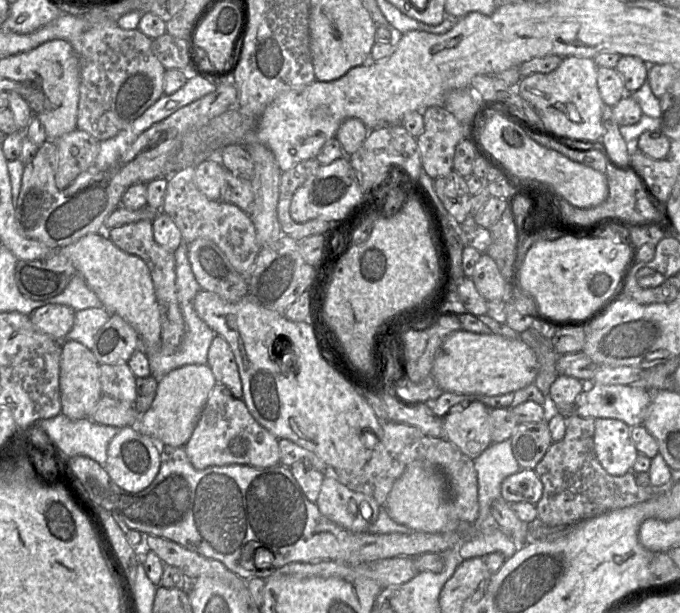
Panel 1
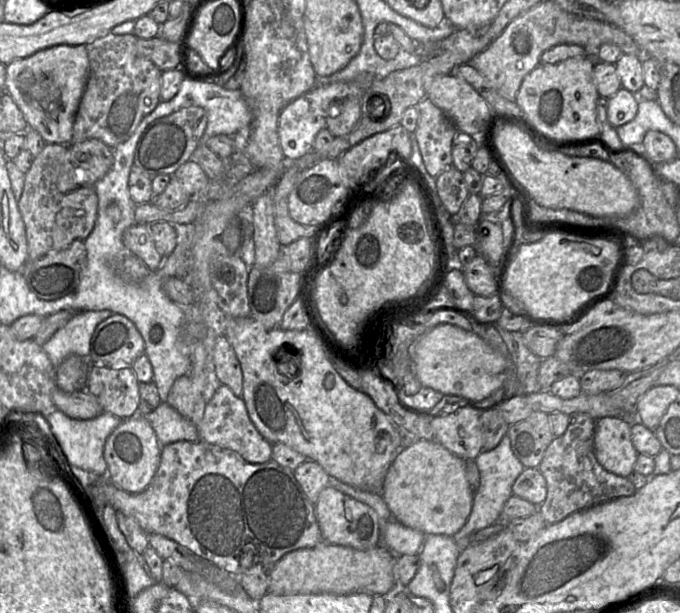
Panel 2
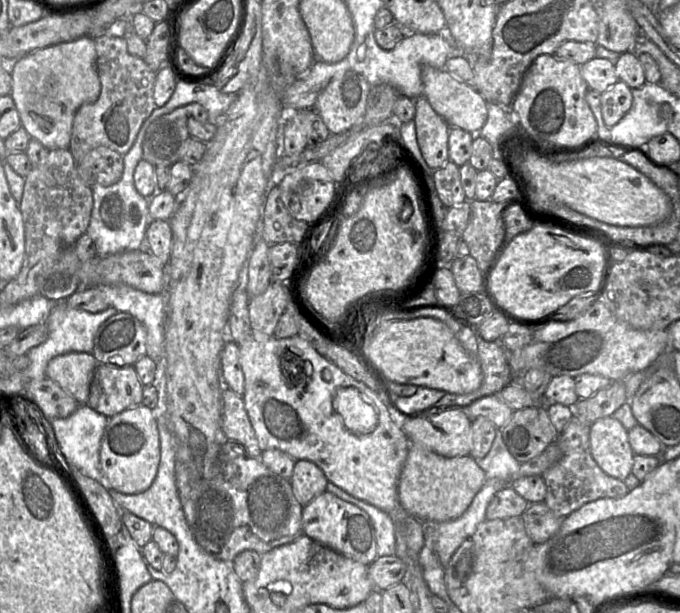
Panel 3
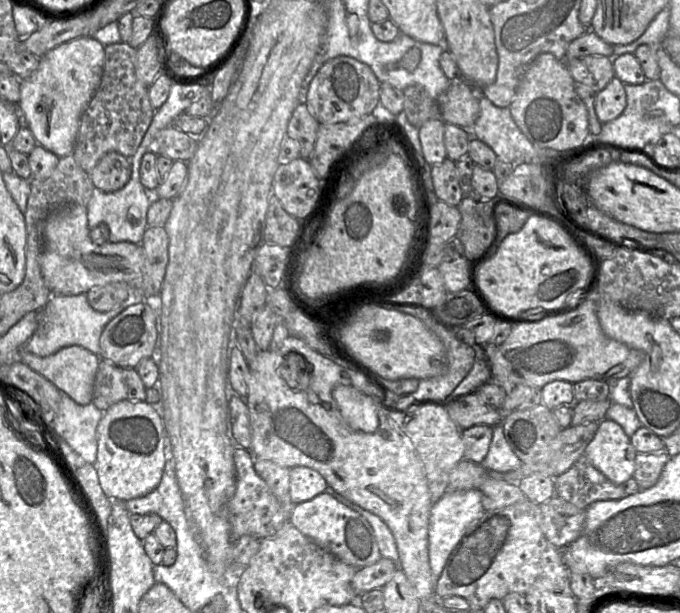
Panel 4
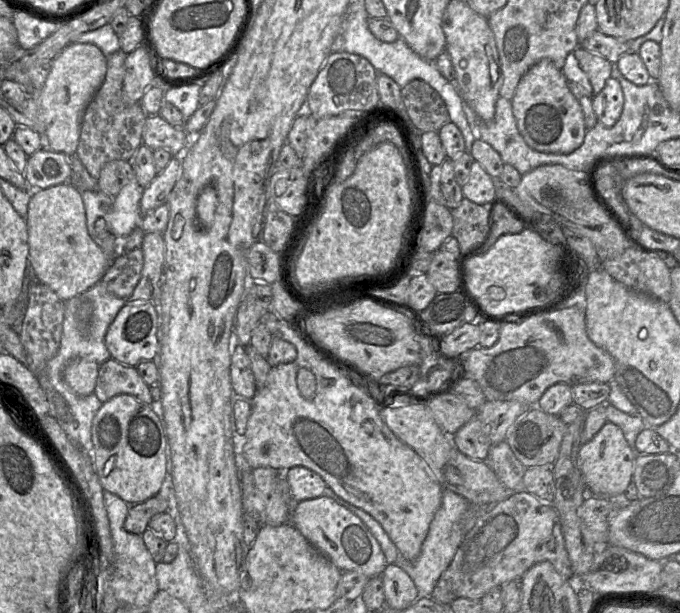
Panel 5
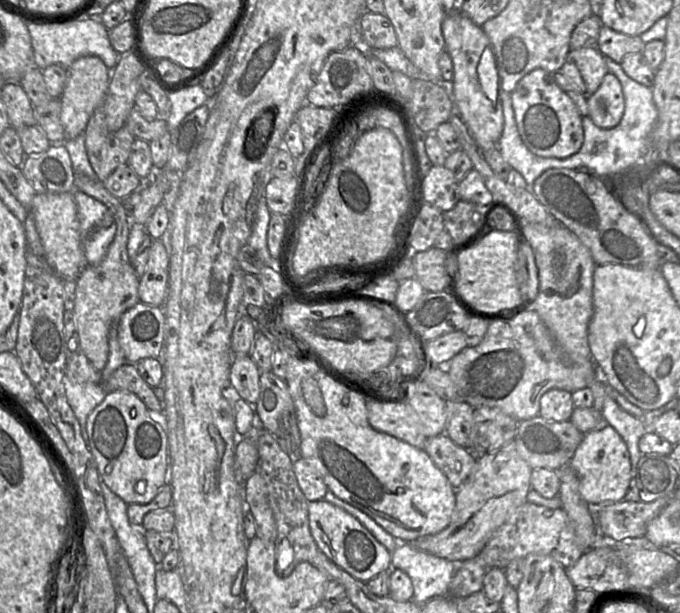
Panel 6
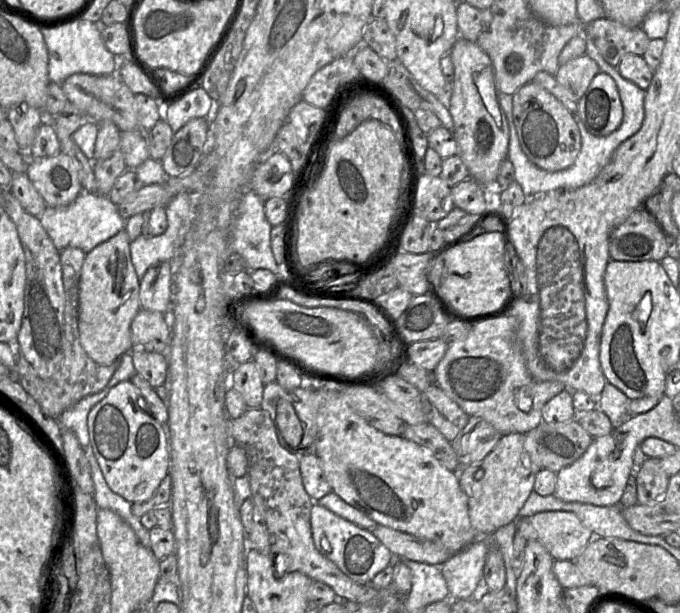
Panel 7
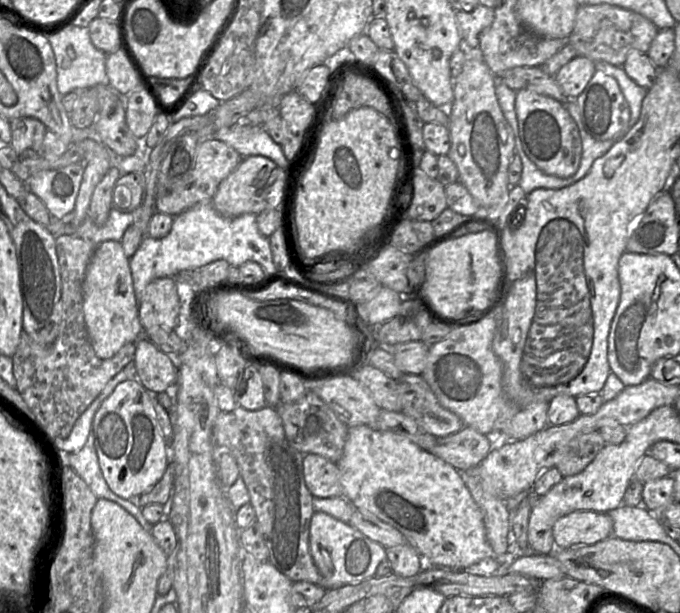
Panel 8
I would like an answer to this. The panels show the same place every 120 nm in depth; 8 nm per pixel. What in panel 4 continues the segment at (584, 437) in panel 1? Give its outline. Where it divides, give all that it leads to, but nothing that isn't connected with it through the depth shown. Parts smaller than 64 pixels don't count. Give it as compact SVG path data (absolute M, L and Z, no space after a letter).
M583 454L570 469L554 478L555 496L586 509L597 501L626 497L623 486L611 482Z

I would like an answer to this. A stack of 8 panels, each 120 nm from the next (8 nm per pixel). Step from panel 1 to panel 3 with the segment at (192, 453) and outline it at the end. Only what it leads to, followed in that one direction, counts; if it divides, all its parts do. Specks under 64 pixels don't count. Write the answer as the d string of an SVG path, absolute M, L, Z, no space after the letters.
M224 386L221 428L225 439L241 443L251 457L260 458L262 450L245 409L244 400L232 389Z

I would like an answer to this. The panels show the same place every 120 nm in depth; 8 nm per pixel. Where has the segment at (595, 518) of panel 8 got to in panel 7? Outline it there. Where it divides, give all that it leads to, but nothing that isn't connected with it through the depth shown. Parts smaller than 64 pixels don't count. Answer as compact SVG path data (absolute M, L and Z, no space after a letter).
M564 510L520 516L516 529L527 540L540 541L554 560L574 560L595 537L575 513Z

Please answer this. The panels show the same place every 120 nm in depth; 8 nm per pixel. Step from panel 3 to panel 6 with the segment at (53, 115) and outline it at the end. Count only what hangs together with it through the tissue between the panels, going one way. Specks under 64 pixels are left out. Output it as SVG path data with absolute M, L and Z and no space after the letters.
M97 56L80 57L67 69L68 80L59 98L61 101L60 121L64 127L65 140L71 140L85 131L94 110L104 104L111 79L111 70Z

